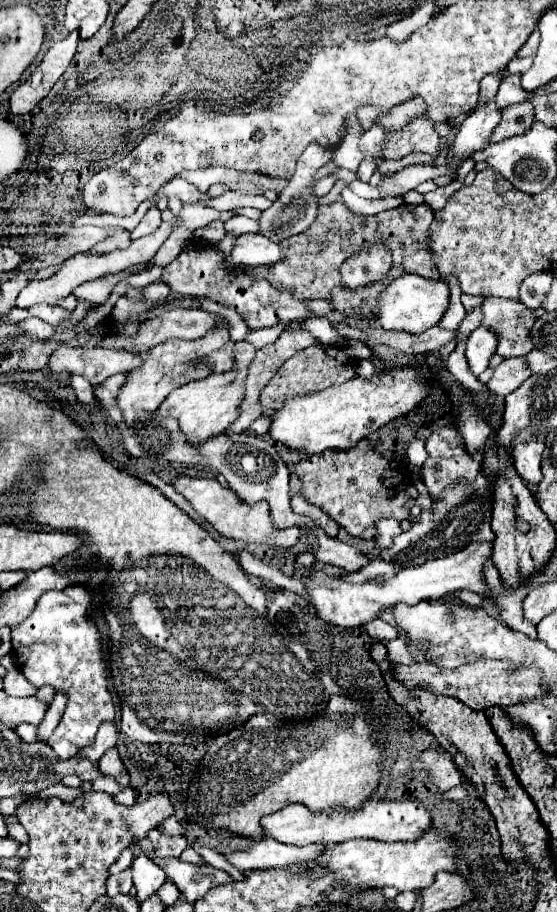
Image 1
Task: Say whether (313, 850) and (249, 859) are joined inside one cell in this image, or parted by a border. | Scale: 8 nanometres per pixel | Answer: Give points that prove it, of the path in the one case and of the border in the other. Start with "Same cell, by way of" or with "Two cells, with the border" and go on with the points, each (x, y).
Same cell, by way of (281, 858)

